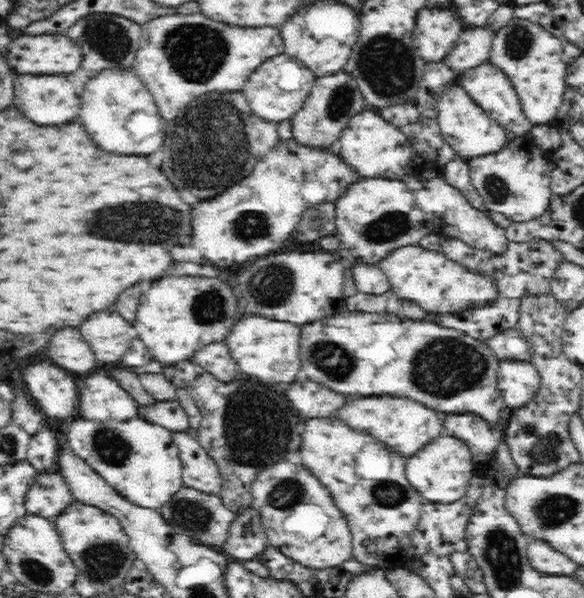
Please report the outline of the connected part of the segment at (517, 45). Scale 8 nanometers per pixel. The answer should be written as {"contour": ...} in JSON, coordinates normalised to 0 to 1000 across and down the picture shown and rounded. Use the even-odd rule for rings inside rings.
{"contour":[[[880,32],[870,38],[863,48],[849,52],[842,79],[842,95],[839,102],[849,105],[880,139],[901,196],[911,206],[943,207],[938,202],[949,202],[971,145],[973,109],[966,105],[966,75],[955,62],[938,55],[933,45],[923,38],[911,38],[901,32]],[[873,89],[873,92],[863,92]]]}

